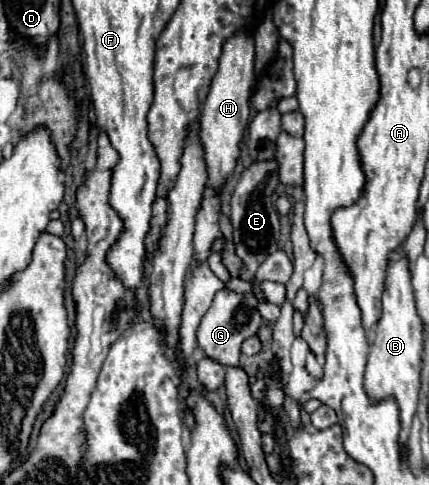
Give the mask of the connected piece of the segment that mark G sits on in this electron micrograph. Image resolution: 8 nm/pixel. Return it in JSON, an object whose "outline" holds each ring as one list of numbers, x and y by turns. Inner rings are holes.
{"outline":[[221,289,215,299,211,309,207,311,207,315,201,319,199,331,197,331,197,341,199,347,205,351,207,357,219,361,221,365,239,365,239,355,241,355,241,343,247,337,253,337,261,323,263,317,257,311,257,297,255,293,235,293,231,289]]}

